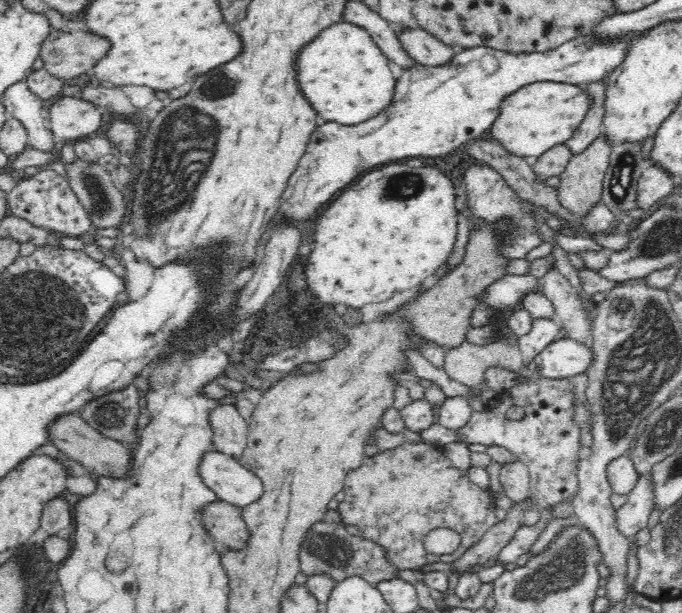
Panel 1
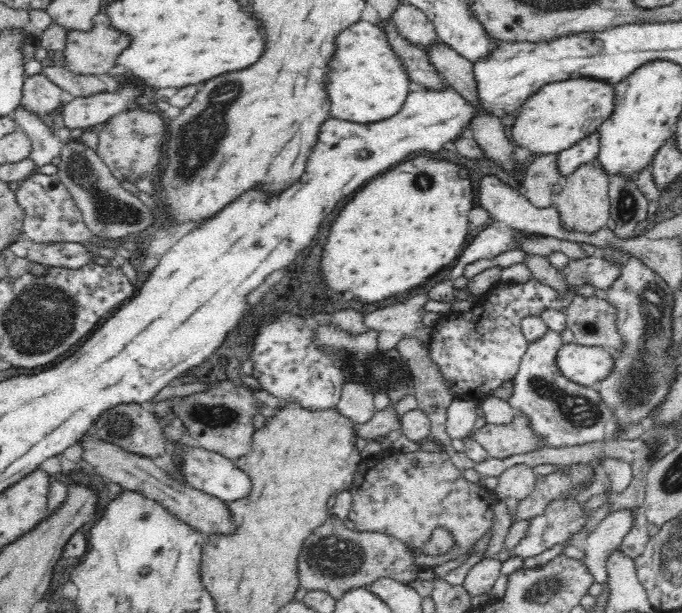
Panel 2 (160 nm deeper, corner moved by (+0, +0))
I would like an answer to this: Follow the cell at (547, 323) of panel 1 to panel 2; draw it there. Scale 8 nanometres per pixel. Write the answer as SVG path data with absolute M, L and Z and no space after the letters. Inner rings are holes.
M546 330L538 340L528 343L512 380L513 392L507 400L515 410L524 411L530 417L534 431L544 437L546 446L563 447L586 444L609 435L611 411L599 399L596 390L576 384L559 374L554 357L563 345L559 332Z

